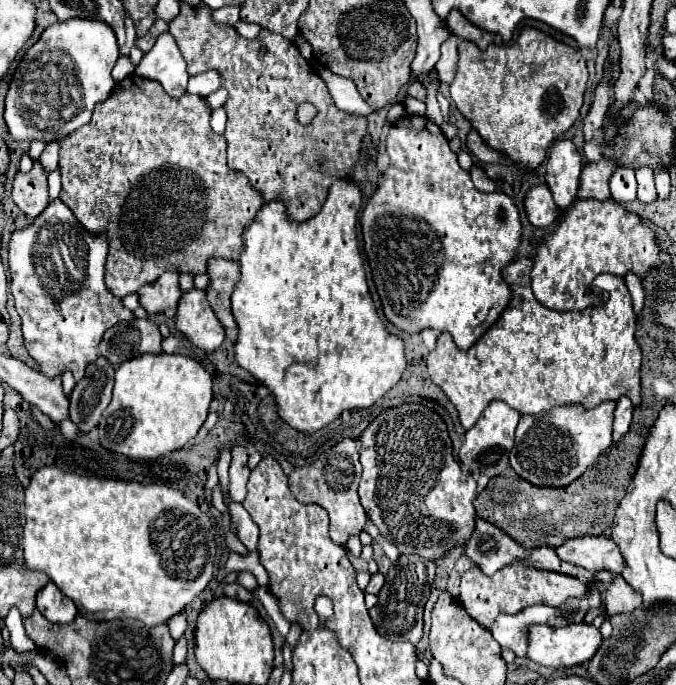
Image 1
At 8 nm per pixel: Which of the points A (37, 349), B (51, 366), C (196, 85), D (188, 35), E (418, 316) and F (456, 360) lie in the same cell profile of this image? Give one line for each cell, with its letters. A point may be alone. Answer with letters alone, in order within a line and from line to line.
A B
C
D
E
F

